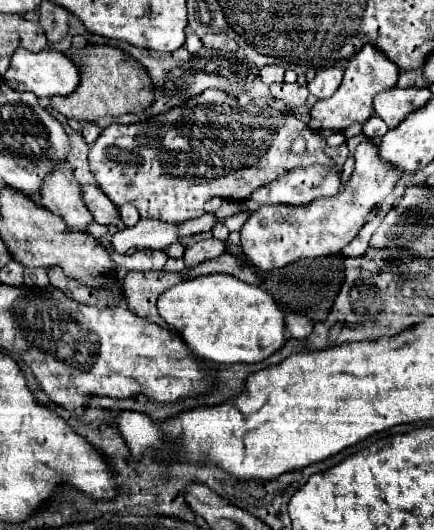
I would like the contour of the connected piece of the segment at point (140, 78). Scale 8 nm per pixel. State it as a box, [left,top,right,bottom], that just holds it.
[50,45,152,121]

